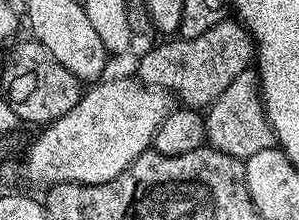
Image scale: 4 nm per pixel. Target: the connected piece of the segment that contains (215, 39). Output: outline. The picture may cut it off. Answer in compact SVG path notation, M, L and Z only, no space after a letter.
M224 17L220 23L213 25L213 29L201 33L201 37L193 37L192 39L175 37L170 41L163 41L160 47L149 48L139 59L137 75L148 87L170 93L184 107L206 109L211 106L213 100L221 97L221 93L225 93L225 89L229 89L233 77L237 77L252 66L255 54L255 45L247 28L234 18Z

